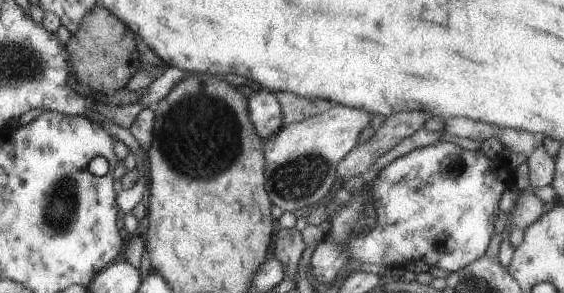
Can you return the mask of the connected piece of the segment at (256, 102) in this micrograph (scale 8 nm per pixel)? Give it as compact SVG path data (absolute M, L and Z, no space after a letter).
M260 89L253 92L246 98L246 110L250 124L261 139L274 136L283 126L282 111L272 91Z

